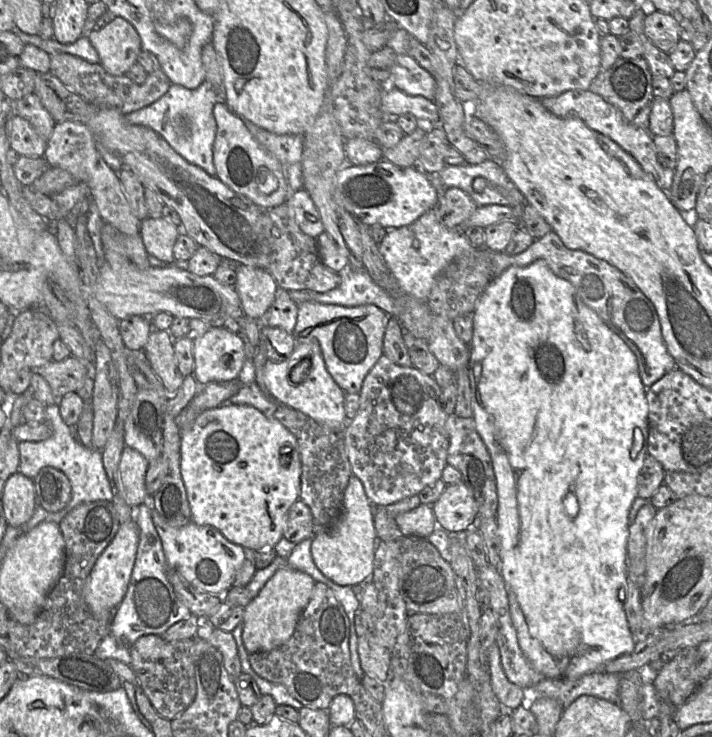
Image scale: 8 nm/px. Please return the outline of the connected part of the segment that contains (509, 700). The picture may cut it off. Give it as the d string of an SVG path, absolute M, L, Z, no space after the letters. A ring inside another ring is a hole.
M496 642L489 648L488 666L493 691L504 709L512 711L519 707L523 702L523 706L530 710L532 702L523 700L523 689L510 682L505 675L501 665L500 650Z

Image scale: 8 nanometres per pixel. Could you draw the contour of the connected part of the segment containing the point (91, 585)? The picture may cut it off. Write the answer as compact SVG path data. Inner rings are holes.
M132 520L120 524L118 532L109 546L97 559L83 588L83 599L97 619L113 619L123 600L134 567L139 544L139 530Z

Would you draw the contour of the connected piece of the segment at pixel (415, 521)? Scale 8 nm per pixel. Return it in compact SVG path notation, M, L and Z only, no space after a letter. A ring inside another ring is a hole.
M422 503L409 512L398 514L395 522L403 536L427 538L437 527L432 506Z

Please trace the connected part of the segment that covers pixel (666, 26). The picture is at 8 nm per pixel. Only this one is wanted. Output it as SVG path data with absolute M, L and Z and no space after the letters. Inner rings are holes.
M648 9L644 19L644 33L657 48L669 54L681 40L678 16Z

